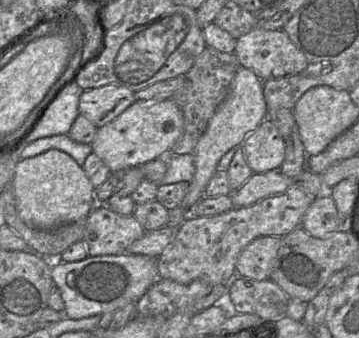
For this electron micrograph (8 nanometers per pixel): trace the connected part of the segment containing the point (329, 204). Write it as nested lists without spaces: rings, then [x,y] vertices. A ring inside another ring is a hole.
[[[329,194],[316,197],[307,209],[301,227],[310,235],[318,238],[342,228],[335,202]]]

